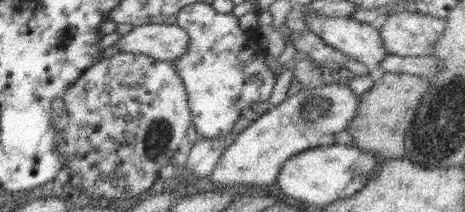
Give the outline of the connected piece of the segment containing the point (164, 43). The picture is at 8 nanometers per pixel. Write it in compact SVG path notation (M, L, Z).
M176 23L171 24L145 24L133 26L130 32L122 35L117 42L121 52L143 53L155 59L172 63L187 53L189 47L189 36L184 29Z

